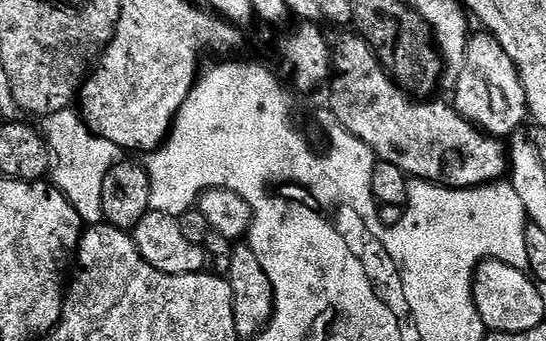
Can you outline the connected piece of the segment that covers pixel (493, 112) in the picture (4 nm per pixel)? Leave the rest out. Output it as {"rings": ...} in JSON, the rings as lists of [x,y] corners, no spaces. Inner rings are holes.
{"rings":[[[479,30],[470,37],[464,63],[456,74],[455,92],[451,97],[453,108],[490,137],[508,138],[528,119],[526,90],[521,86],[517,66],[488,31]]]}

